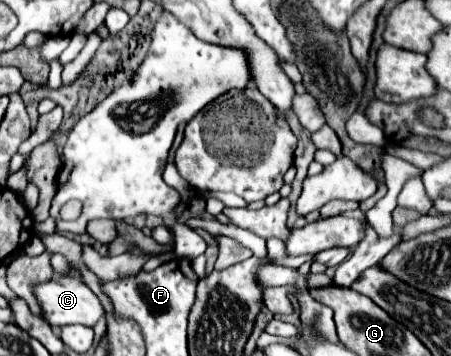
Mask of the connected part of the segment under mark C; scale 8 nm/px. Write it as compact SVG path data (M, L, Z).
M57 276L49 282L35 286L35 296L43 308L43 318L51 326L83 324L95 326L105 308L101 300L91 292L91 288L81 280L71 276Z

